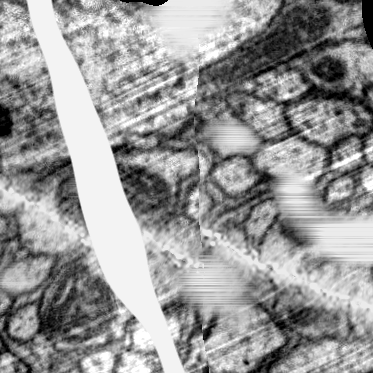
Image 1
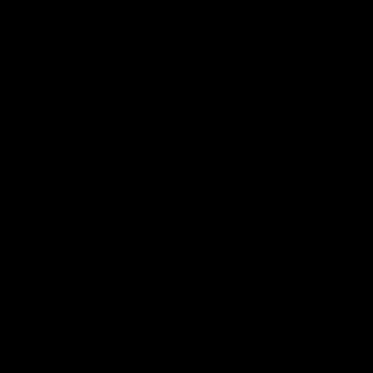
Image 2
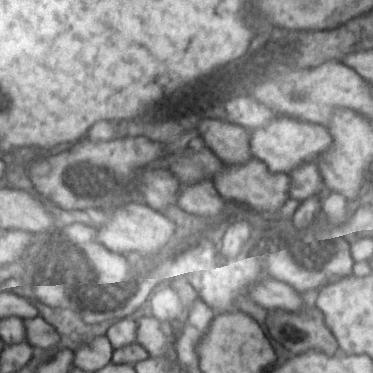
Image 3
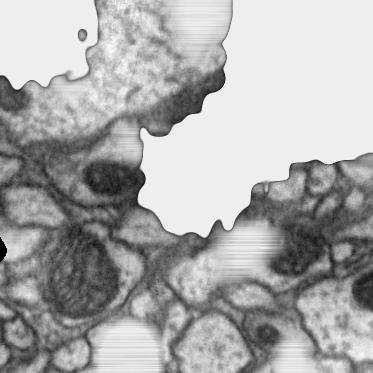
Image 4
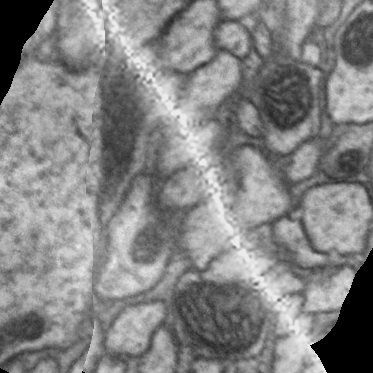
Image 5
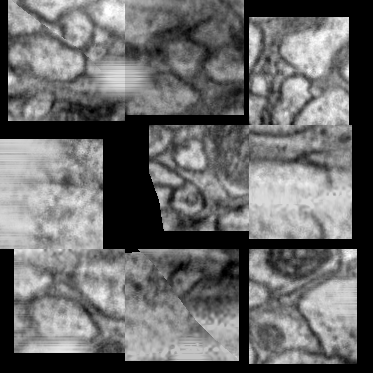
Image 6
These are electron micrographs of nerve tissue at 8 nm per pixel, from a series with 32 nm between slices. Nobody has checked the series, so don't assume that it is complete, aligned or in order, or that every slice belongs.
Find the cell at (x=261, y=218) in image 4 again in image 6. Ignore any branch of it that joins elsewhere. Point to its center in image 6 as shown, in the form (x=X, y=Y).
(x=38, y=105)

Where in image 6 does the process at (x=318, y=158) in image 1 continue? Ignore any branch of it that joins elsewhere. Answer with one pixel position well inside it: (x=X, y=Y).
(x=36, y=55)

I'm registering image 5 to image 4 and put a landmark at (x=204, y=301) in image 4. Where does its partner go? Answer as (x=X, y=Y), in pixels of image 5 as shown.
(x=291, y=200)

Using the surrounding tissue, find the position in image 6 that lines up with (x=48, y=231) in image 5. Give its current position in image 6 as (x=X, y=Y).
(x=80, y=224)

